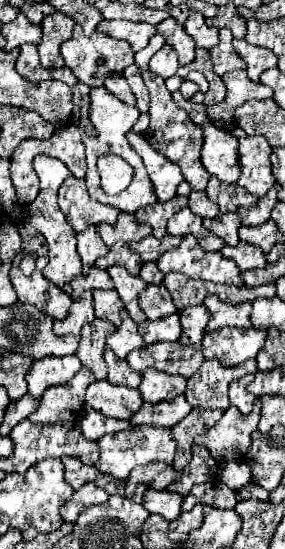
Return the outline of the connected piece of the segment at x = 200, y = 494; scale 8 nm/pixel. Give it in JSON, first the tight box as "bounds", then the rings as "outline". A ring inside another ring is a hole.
{"bounds":[181,482,237,512],"outline":[[[203,482],[203,484],[195,484],[191,492],[183,498],[181,510],[189,512],[195,504],[227,510],[227,508],[235,508],[237,498],[235,498],[235,492],[221,482]]]}

